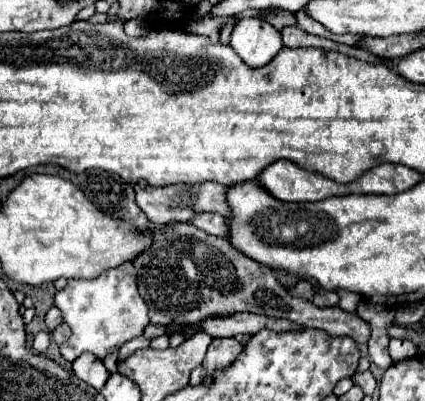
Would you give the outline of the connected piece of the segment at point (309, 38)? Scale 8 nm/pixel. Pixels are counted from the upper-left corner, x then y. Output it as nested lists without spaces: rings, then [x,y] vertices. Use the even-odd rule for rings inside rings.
[[[286,27],[282,29],[282,41],[286,47],[326,47],[326,49],[334,49],[334,51],[340,51],[340,53],[346,53],[346,55],[354,55],[358,59],[364,59],[368,63],[376,63],[380,61],[378,57],[372,57],[368,55],[368,51],[360,51],[360,49],[352,49],[348,45],[340,45],[340,43],[334,43],[330,39],[324,39],[324,37],[316,37],[316,35],[310,35],[298,27]]]

